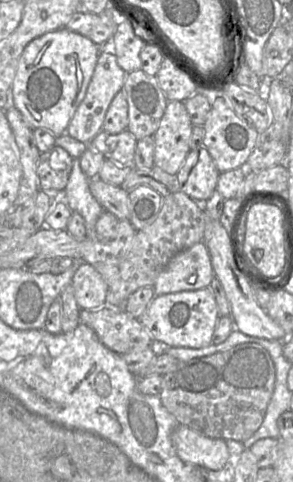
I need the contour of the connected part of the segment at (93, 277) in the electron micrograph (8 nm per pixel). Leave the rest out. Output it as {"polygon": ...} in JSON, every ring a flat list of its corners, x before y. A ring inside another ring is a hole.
{"polygon":[[90,264,79,265,71,281,76,302,81,310,106,306,108,286,101,274]]}

